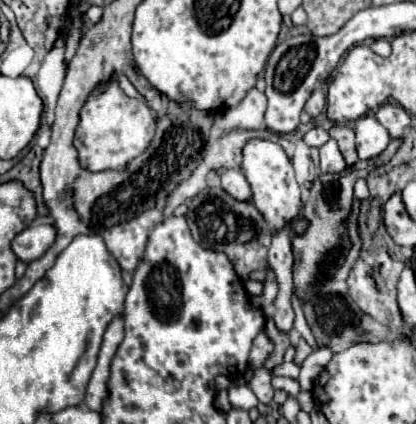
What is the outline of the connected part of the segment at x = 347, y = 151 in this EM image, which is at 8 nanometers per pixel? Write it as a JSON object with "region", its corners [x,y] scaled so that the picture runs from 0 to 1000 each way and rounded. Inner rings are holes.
{"region":[[[805,292],[805,297],[791,307],[791,321],[815,335],[815,354],[820,354],[820,363],[829,368],[829,377],[834,377],[839,392],[863,377],[863,373],[858,373],[858,358],[853,358],[853,311],[849,311],[839,297]]]}

